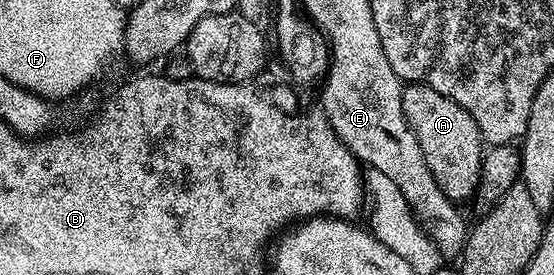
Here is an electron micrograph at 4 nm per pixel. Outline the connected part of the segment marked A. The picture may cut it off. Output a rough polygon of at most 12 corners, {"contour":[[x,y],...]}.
{"contour":[[403,88],[406,122],[449,201],[478,186],[482,133],[460,103]]}

